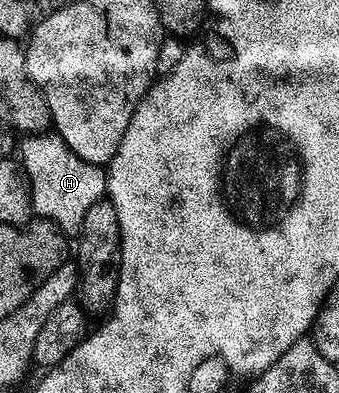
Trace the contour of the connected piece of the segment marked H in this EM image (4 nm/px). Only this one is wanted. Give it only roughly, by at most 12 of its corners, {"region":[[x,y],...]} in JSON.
{"region":[[55,132],[18,155],[33,212],[77,232],[107,176]]}

